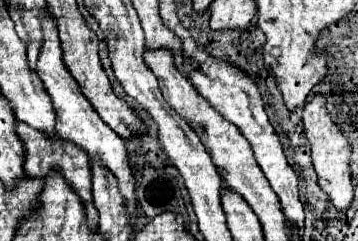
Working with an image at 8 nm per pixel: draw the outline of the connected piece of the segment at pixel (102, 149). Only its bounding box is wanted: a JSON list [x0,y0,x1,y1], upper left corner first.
[37,17,137,225]

